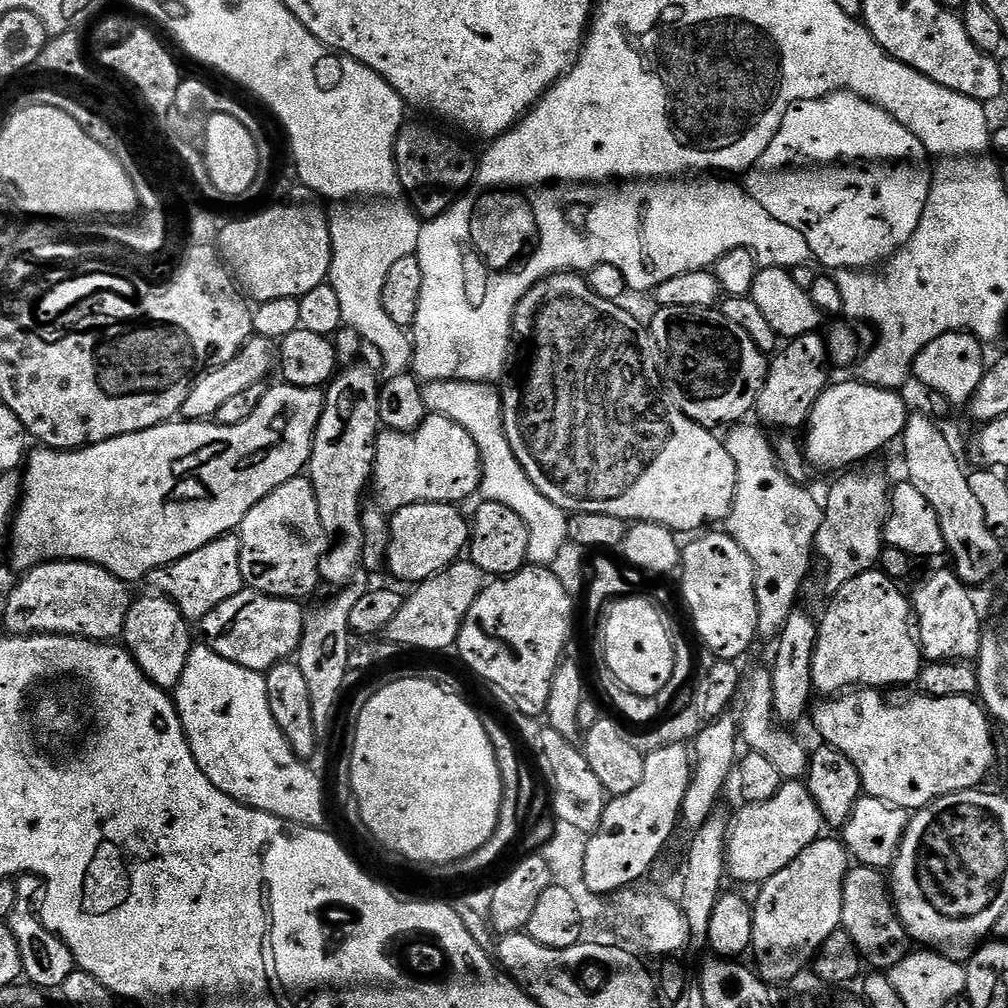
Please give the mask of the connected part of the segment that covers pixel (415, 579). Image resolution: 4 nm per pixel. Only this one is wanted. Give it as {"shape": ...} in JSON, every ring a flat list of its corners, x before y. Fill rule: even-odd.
{"shape":[[452,502,411,504,400,508,390,520,387,571,392,571,404,584,415,586,446,572,451,564,461,559,460,552,469,547,470,524]]}

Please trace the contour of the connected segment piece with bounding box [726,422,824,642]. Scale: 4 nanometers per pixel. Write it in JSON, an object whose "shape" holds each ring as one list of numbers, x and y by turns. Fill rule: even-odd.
{"shape":[[741,422,727,429,726,443,730,458,734,458,736,467,736,493,732,509,726,521,726,531,729,536,746,550,750,562,756,567,756,601,758,602,758,626,759,635,764,636,769,642,779,637,784,623,790,618,790,614,797,607,796,595,808,576,814,561,814,549,816,535,822,526,824,517,824,505,812,492,804,489,803,483,789,478,776,459,776,451,773,443,767,440,765,429,755,423]]}

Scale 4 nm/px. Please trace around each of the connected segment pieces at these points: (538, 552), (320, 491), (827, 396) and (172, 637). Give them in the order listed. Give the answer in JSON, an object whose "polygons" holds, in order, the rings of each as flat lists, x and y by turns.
{"polygons":[[[430,380,423,385,424,401,429,413,450,418,450,422,458,422,470,438,474,438,474,446,478,446,480,461,484,467,484,476,480,479,479,495,484,500,498,502,508,506,526,522,526,530,530,534,528,559,536,566,551,566,555,559,569,547,568,536,569,513,563,512,522,470,522,462,514,458,514,449,510,447,510,438,506,438,504,425,504,403,500,397,499,387,495,383,462,382,461,380]],[[360,363,345,367,348,369,345,372,343,369,327,385,324,409,312,436,312,453,306,469,324,523,334,537,324,559,320,561,320,578,325,585,343,586,349,583,361,571,364,559,360,495,367,484,369,487,374,476,376,437,382,431,378,414,382,380,375,367,372,369,370,365]],[[853,378,845,384,833,383,818,398,806,425,808,437,802,440,802,451,811,467,848,470,859,460,880,452,891,440,899,441,910,415,899,391,876,388]],[[147,594,133,599,130,610,126,614,126,626,122,637,123,647,138,662,142,674,150,678,160,688,175,689,182,678,182,670,186,670,186,658,194,646,189,621,178,610,178,606,159,594]]]}

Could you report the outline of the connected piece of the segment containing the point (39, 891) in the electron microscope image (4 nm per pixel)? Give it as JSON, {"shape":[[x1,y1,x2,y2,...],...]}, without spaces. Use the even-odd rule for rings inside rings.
{"shape":[[24,874,15,881,16,901,14,910,6,923,11,928,14,938,18,938,18,950,22,950,23,979,29,985,41,990,58,990,70,978,70,974,77,971,76,959,70,954,66,942,58,938,40,921,40,907,44,904,43,880,38,876]]}

